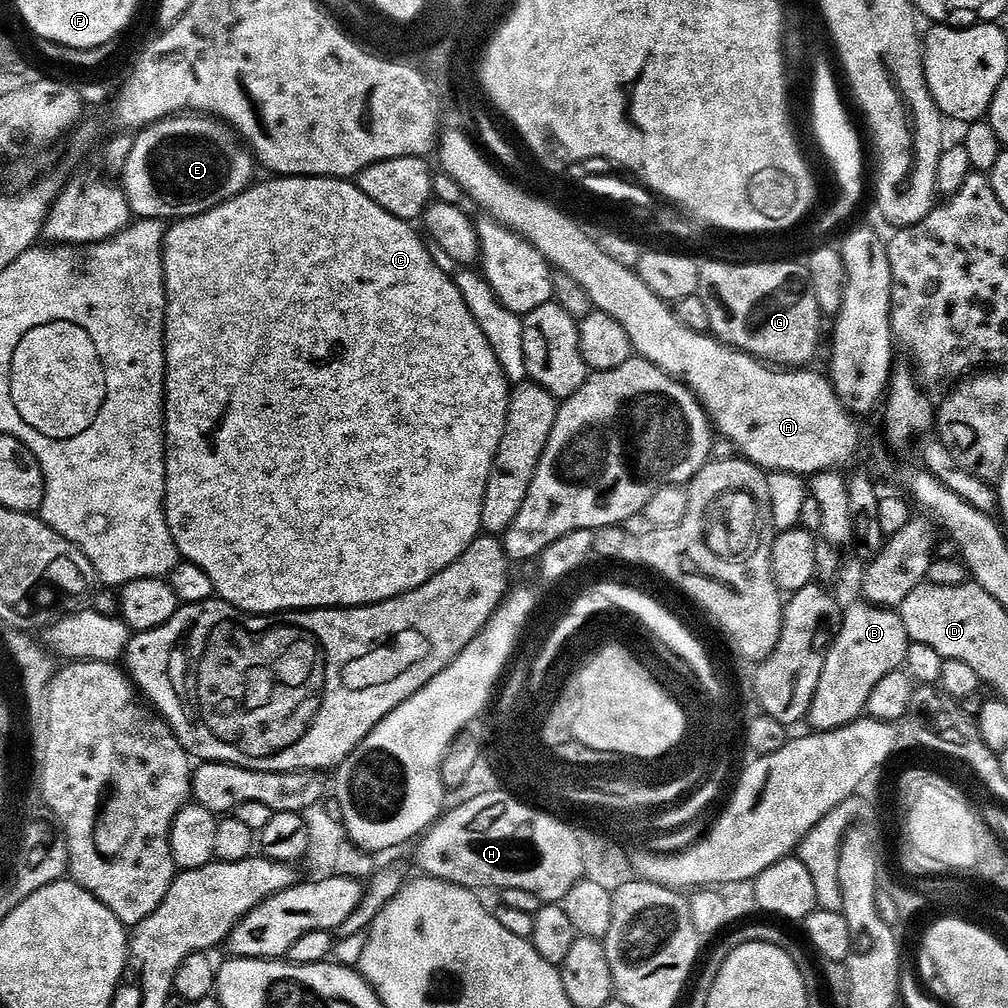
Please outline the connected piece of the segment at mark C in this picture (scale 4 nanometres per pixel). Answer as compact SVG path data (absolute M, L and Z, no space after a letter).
M282 176L282 177L279 177L279 178L268 178L268 179L272 179L272 180L268 180L268 181L266 181L266 182L265 182L265 184L260 184L260 183L261 183L261 182L256 182L256 183L253 183L253 185L252 185L252 187L251 187L251 188L248 188L248 189L246 189L246 190L245 190L245 191L244 191L244 192L243 192L243 193L242 193L242 194L238 194L238 195L237 195L237 196L235 196L235 197L234 197L234 198L230 198L230 199L229 199L229 200L227 200L227 201L226 201L226 202L222 202L222 206L214 206L214 210L210 210L210 211L209 211L209 212L207 212L207 213L206 213L206 214L198 214L198 215L197 215L197 216L191 216L191 217L190 217L190 218L186 218L186 219L185 219L185 220L178 220L178 221L175 221L175 223L173 223L173 224L172 224L172 225L171 225L171 227L169 227L169 228L168 228L168 229L167 229L167 231L165 231L165 233L164 233L164 289L165 289L165 290L166 290L166 294L167 294L167 295L168 295L168 310L167 310L167 313L166 313L166 319L165 319L165 321L164 321L164 461L165 461L165 462L166 462L166 490L165 490L165 491L164 491L164 513L165 513L165 514L166 514L166 522L167 522L167 523L168 523L168 525L169 525L169 526L170 526L170 534L171 534L171 535L172 535L172 537L173 537L173 538L174 538L174 542L175 542L175 543L176 543L176 550L177 550L177 553L179 553L179 555L180 555L180 556L181 556L181 557L183 557L183 559L184 559L184 560L185 560L185 561L187 561L187 563L189 563L189 564L193 564L193 565L194 565L194 566L202 566L202 570L206 570L206 574L207 574L207 576L208 576L208 577L209 577L209 578L210 578L210 582L214 582L214 593L215 593L215 595L216 595L216 596L217 596L217 597L219 597L219 599L220 599L220 600L221 600L221 601L223 601L223 603L225 603L225 604L232 604L232 605L234 605L234 606L235 606L235 608L238 608L238 609L240 609L240 611L241 611L241 612L250 612L250 613L252 613L252 615L254 615L254 616L270 616L270 615L273 615L273 614L275 614L275 613L278 613L278 612L295 612L295 611L297 611L297 610L311 610L311 609L313 609L313 608L362 608L362 607L364 607L364 605L366 605L366 604L380 604L380 603L381 603L381 602L382 602L382 601L383 601L383 600L389 600L389 599L390 599L390 598L394 598L394 597L395 597L395 596L401 596L401 595L402 595L402 594L406 594L406 593L407 593L407 592L409 592L409 591L410 591L410 590L414 590L414 589L415 589L415 588L417 588L417 587L418 587L418 586L422 586L422 585L423 585L423 584L424 584L424 583L426 583L426 582L427 582L427 580L429 580L429 579L430 579L430 578L434 578L434 577L435 577L435 576L437 576L437 574L439 574L439 572L441 572L441 571L442 571L442 570L446 570L446 569L447 569L447 568L448 568L448 567L450 567L450 565L451 565L451 564L452 564L452 563L453 563L453 562L455 562L455 561L456 561L456 560L457 560L457 559L458 559L458 558L459 558L459 556L460 556L460 555L461 555L461 554L462 554L462 553L464 553L464 551L466 551L466 550L467 550L467 549L468 549L468 547L470 547L470 546L471 546L471 545L472 545L472 543L474 543L474 541L476 541L476 537L477 537L477 536L479 536L479 535L481 535L481 532L482 532L482 529L481 529L481 527L480 527L480 523L481 523L481 522L482 522L482 502L483 502L483 501L484 501L484 495L485 495L485 494L486 494L486 486L487 486L487 485L488 485L488 479L489 479L489 478L490 478L490 474L491 474L491 473L492 473L492 467L493 467L493 466L494 466L494 462L495 462L495 461L496 461L496 455L497 455L497 454L498 454L498 446L499 446L499 445L500 445L500 443L501 443L501 442L502 442L502 434L503 434L503 433L504 433L504 431L505 431L505 430L506 430L506 418L507 418L507 417L508 417L508 398L509 398L509 395L510 395L510 385L509 385L509 383L508 383L508 380L507 380L507 376L506 376L506 374L505 374L505 373L504 373L504 372L503 372L503 370L502 370L502 366L500 366L500 365L499 365L499 362L498 362L498 358L497 358L497 357L496 357L496 356L495 356L495 354L494 354L494 350L492 350L492 349L491 349L491 346L490 346L490 342L488 342L488 341L487 341L487 340L486 340L486 335L484 335L484 334L482 334L482 329L481 329L481 327L480 327L480 326L478 326L478 323L477 323L477 322L475 322L475 320L474 320L474 315L472 315L472 313L471 313L471 307L470 307L470 304L469 304L469 302L468 302L468 303L467 303L467 302L466 302L466 301L464 301L464 296L463 296L463 294L462 294L462 293L460 293L460 288L459 288L459 286L458 286L458 285L456 285L456 283L457 283L457 281L456 281L456 280L455 280L455 279L453 279L453 277L450 277L450 276L447 276L447 275L446 275L446 274L442 274L442 270L438 270L438 262L434 262L434 258L430 258L430 254L429 254L429 253L428 253L428 246L427 246L427 243L425 243L425 241L424 241L424 240L423 240L423 239L422 239L422 240L421 240L421 241L420 241L420 236L419 236L419 234L418 234L418 233L416 233L416 232L415 232L415 230L414 230L414 229L412 229L412 228L415 228L415 227L413 227L413 225L412 225L412 224L411 224L411 223L409 223L409 221L406 221L406 220L399 220L399 219L398 219L398 218L394 218L394 214L390 214L390 213L389 213L389 212L387 212L387 211L386 211L386 210L382 210L382 206L378 206L378 202L370 202L370 198L366 198L366 194L362 194L362 190L361 190L361 189L360 189L360 188L358 188L358 187L356 187L356 185L355 185L355 183L352 183L352 182L349 182L349 181L348 181L348 180L347 180L347 179L344 179L344 178L333 178L333 177L331 177L331 176Z

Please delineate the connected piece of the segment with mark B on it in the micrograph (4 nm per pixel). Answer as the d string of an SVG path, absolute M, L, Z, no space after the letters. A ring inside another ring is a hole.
M859 603L843 609L840 627L828 649L822 678L806 717L808 728L817 732L836 731L863 717L870 690L874 690L886 674L901 671L908 658L910 639L900 616L890 608Z

